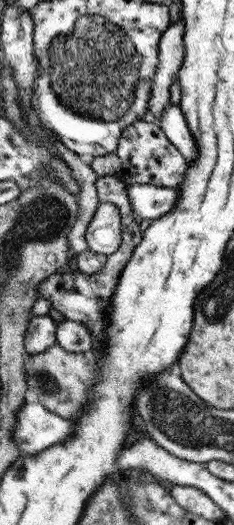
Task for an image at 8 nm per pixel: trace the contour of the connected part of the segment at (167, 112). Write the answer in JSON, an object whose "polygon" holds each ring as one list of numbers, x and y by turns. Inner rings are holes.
{"polygon":[[168,102,167,108,161,113,159,121,159,127,166,138,172,145,176,146,180,155,186,159,186,163,192,165,198,152,196,152,194,136,192,136,188,124,186,124,186,118,181,107]]}

